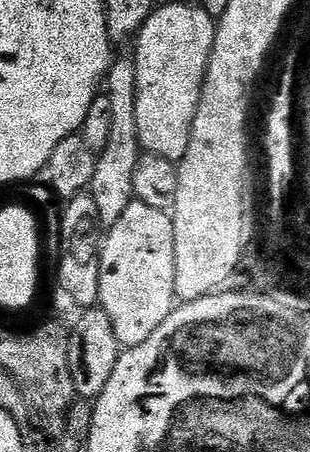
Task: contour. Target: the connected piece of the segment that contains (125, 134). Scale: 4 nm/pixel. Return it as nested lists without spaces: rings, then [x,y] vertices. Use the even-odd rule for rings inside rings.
[[[116,56],[112,60],[105,78],[105,96],[113,111],[113,128],[109,131],[109,144],[105,151],[98,154],[89,192],[93,203],[97,203],[100,226],[110,227],[125,215],[125,207],[135,200],[133,171],[137,171],[141,146],[137,135],[137,67],[134,56]]]

